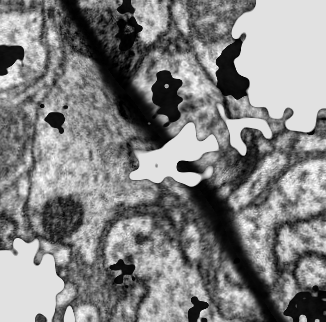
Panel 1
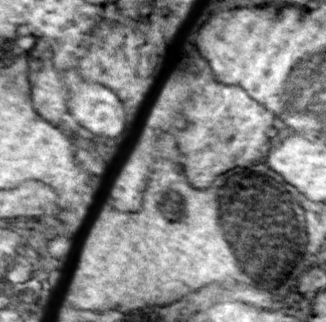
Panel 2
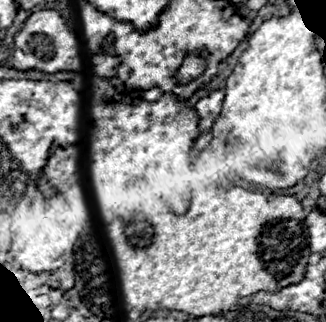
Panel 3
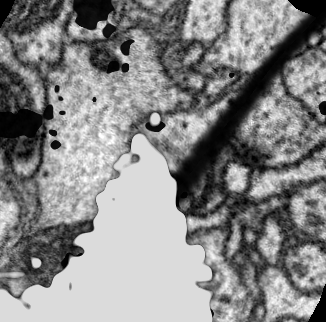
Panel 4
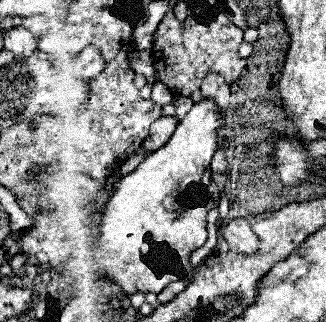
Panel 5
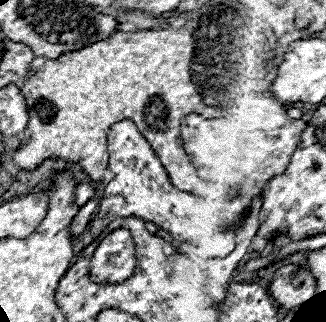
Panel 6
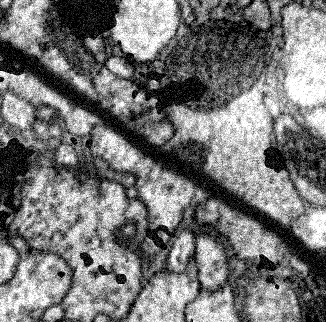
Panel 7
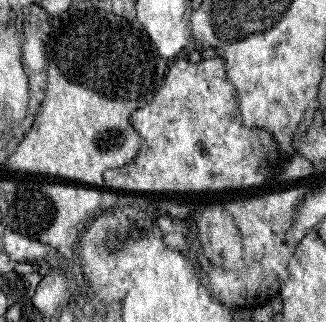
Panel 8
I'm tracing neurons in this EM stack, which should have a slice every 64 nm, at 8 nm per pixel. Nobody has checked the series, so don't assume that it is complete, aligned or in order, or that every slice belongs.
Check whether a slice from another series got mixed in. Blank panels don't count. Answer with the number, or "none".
5

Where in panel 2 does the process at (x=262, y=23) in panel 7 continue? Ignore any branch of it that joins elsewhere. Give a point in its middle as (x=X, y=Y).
(x=316, y=278)

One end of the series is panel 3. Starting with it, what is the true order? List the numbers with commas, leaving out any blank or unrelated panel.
3, 8, 1, 2, 6, 4, 7

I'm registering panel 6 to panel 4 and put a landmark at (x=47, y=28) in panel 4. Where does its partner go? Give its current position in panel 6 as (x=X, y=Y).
(x=11, y=70)

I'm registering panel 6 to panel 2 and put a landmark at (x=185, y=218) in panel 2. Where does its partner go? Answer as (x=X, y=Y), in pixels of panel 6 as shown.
(x=163, y=91)

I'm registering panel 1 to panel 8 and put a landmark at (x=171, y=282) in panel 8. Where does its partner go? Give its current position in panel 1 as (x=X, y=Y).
(x=184, y=295)

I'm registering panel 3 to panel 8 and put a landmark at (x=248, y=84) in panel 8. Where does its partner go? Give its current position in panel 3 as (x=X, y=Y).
(x=61, y=133)

